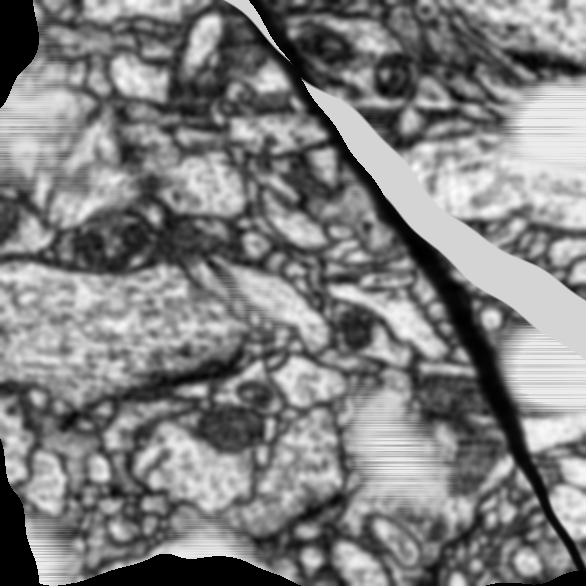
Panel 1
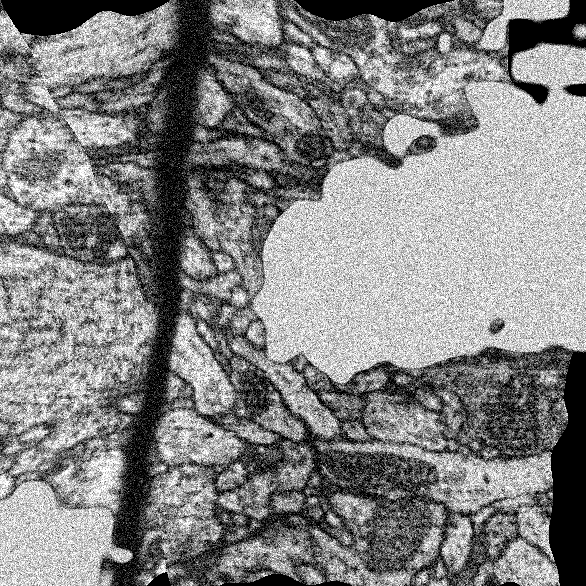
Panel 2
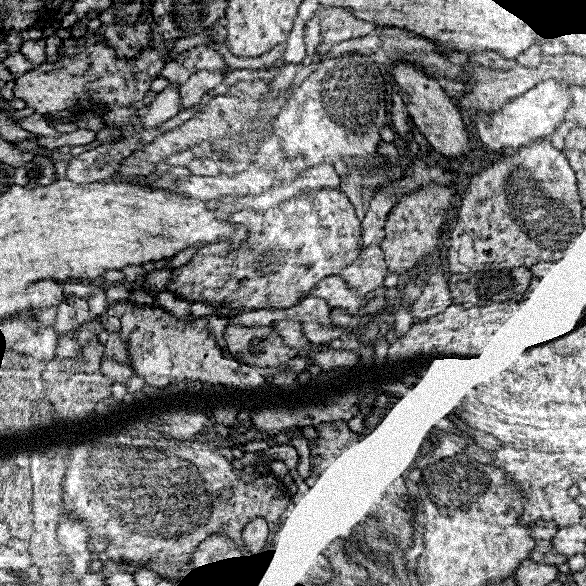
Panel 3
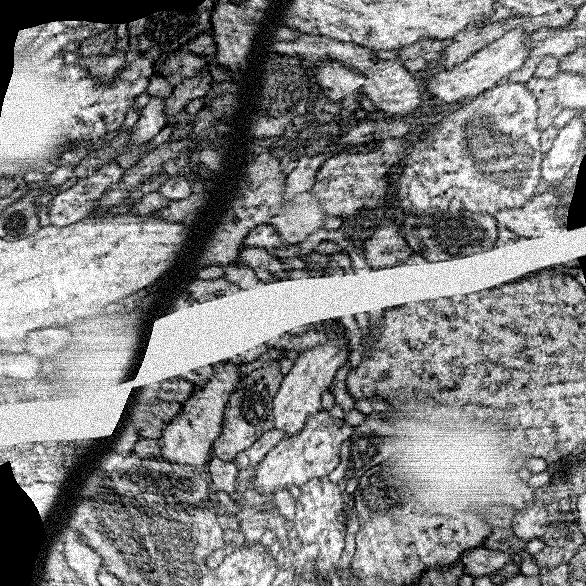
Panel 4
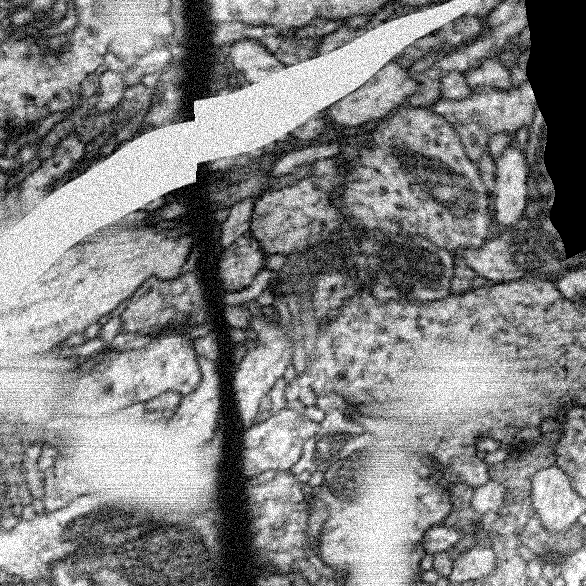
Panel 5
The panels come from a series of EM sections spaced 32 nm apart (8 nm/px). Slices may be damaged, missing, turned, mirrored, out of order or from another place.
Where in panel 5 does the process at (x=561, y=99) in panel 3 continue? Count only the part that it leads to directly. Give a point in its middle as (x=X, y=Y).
(x=367, y=103)

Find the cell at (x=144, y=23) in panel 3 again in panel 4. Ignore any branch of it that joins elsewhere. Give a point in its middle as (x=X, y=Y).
(x=106, y=68)

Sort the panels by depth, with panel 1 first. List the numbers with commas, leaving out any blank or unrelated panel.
1, 2, 5, 4, 3

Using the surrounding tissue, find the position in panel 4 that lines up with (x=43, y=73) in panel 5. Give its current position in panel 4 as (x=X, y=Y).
(x=94, y=97)

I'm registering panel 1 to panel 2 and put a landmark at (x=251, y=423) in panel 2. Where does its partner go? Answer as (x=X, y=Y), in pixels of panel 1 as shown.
(x=356, y=357)

